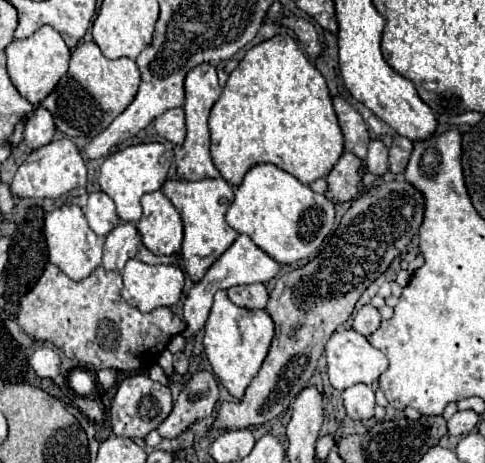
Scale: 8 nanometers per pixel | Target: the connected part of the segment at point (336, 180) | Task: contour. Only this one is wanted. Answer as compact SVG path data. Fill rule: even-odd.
M345 152L337 164L333 166L333 170L327 174L327 182L329 182L329 192L327 198L333 202L347 202L351 198L357 196L357 192L361 190L361 176L363 176L363 164L357 156Z

